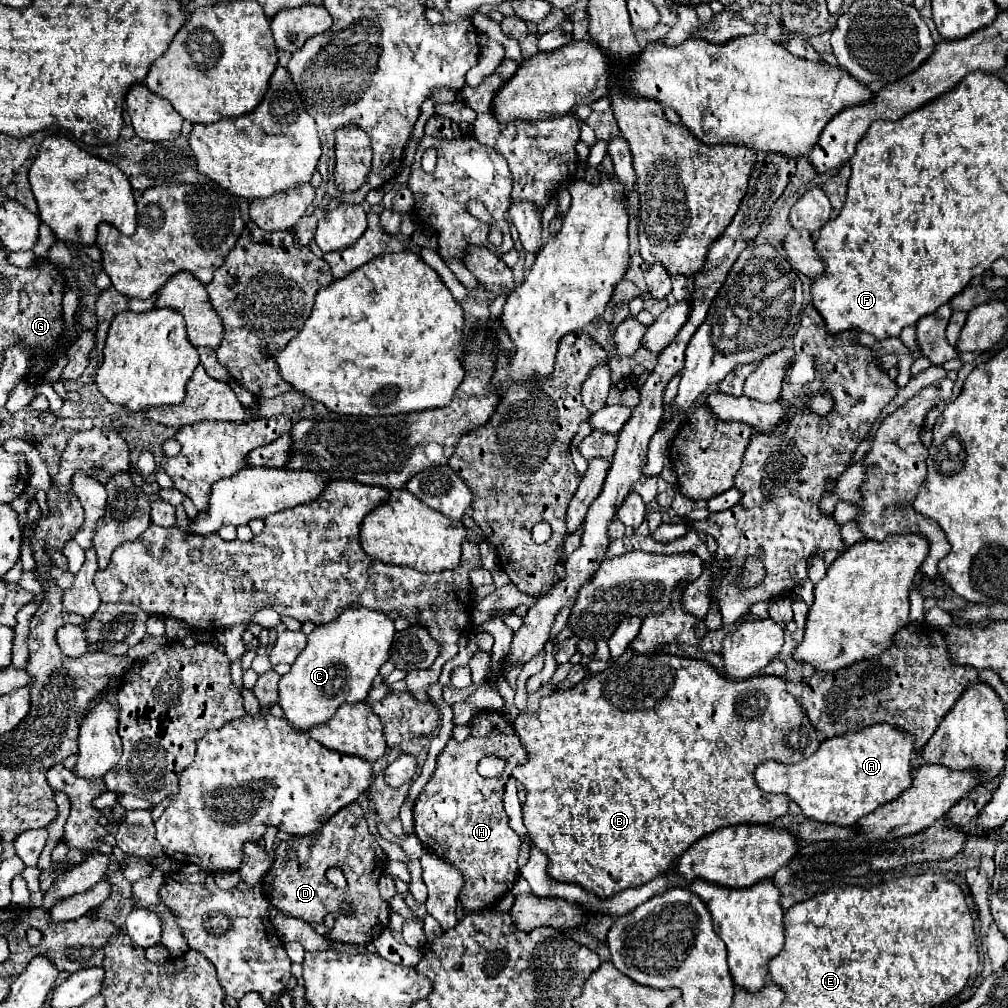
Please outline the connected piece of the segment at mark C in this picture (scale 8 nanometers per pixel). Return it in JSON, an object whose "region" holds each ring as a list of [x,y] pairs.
{"region":[[[351,607],[343,615],[339,615],[337,621],[315,627],[307,637],[307,647],[299,653],[299,657],[291,665],[291,671],[279,681],[279,705],[283,707],[285,719],[291,723],[291,727],[295,727],[297,733],[309,733],[311,727],[331,719],[339,705],[355,703],[355,699],[363,701],[371,689],[375,675],[379,673],[379,667],[389,659],[393,633],[393,621],[385,613],[377,613],[365,607]]]}

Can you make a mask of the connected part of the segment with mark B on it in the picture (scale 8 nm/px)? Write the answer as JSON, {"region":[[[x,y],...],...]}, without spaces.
{"region":[[[667,653],[637,655],[623,669],[609,667],[601,673],[587,675],[587,681],[579,681],[571,689],[559,689],[551,697],[543,697],[537,713],[519,713],[513,721],[513,727],[519,739],[523,741],[523,747],[529,753],[527,763],[513,769],[513,777],[519,783],[523,783],[527,789],[527,801],[523,803],[523,823],[531,833],[535,847],[549,857],[549,867],[547,867],[549,875],[555,881],[579,883],[583,889],[593,891],[601,899],[617,895],[619,891],[629,887],[639,887],[655,879],[657,875],[667,873],[669,869],[675,867],[677,859],[693,843],[697,843],[699,839],[721,827],[731,827],[741,823],[771,823],[783,813],[787,813],[789,797],[763,793],[753,777],[755,767],[769,759],[779,763],[799,763],[811,757],[819,747],[815,727],[811,725],[809,717],[803,713],[799,701],[787,691],[787,681],[783,677],[757,675],[745,681],[735,681],[717,673],[717,669],[713,669],[703,659],[689,659],[689,657],[677,657]]]}

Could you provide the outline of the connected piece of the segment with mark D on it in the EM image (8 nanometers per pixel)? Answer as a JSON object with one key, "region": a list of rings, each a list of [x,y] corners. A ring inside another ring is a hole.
{"region":[[[353,803],[347,805],[347,809],[335,813],[335,817],[331,817],[331,821],[327,821],[327,825],[319,829],[319,833],[311,833],[311,837],[293,837],[289,841],[279,843],[279,847],[275,849],[275,861],[261,881],[261,889],[267,901],[285,915],[301,917],[313,923],[323,923],[323,917],[331,913],[335,917],[335,923],[339,923],[339,929],[331,933],[335,941],[367,945],[377,935],[381,935],[381,931],[387,929],[389,925],[391,909],[377,889],[377,881],[385,865],[387,865],[385,851],[379,847],[377,839],[369,833],[365,813],[357,803]],[[289,849],[297,851],[295,861],[287,859]],[[329,867],[343,869],[347,889],[341,891],[327,881],[325,871]],[[343,899],[355,905],[355,913],[351,917],[339,915],[341,911],[337,907]]]}

